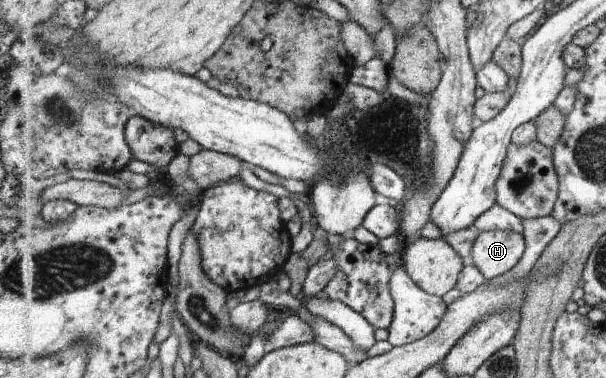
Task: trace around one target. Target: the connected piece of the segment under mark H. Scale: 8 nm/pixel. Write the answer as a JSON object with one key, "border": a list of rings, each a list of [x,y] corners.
{"border":[[[515,230],[483,232],[473,244],[471,264],[491,280],[519,264],[525,254],[525,244],[525,236]]]}

